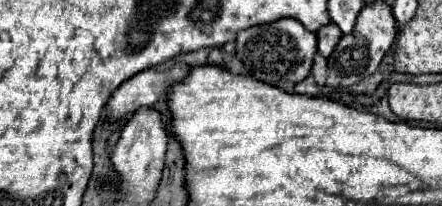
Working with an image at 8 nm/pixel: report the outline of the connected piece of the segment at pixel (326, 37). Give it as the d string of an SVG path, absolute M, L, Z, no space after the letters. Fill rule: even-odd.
M329 23L325 27L321 27L317 31L317 41L319 41L319 53L323 57L329 57L337 45L337 41L341 39L341 29L335 25L335 23Z

